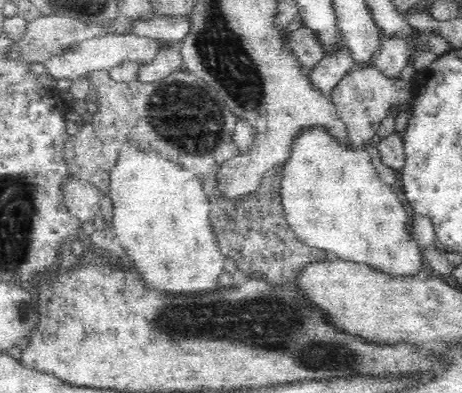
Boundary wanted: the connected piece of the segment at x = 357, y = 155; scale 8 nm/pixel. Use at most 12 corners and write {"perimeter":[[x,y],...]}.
{"perimeter":[[322,127],[280,194],[299,241],[390,277],[426,272],[391,185]]}

